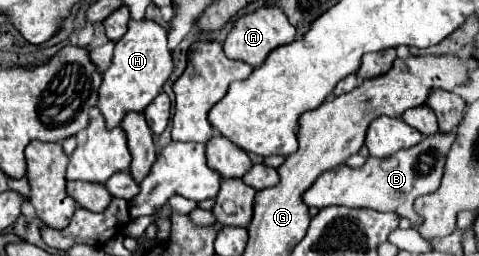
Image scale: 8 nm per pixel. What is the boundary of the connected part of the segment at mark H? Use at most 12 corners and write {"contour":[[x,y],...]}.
{"contour":[[131,20],[103,74],[107,126],[143,112],[173,74],[167,28]]}

